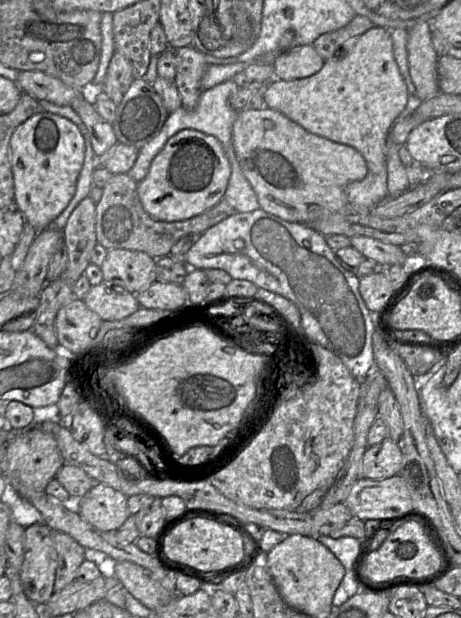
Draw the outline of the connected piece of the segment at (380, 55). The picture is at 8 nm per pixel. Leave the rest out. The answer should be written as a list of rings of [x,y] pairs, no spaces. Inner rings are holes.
[[[373,27],[355,38],[338,56],[335,54],[331,59],[325,60],[316,74],[294,80],[273,79],[263,97],[268,108],[278,110],[310,133],[349,145],[361,153],[367,163],[368,174],[363,180],[349,183],[345,193],[350,211],[371,212],[376,205],[390,197],[387,191],[386,164],[388,134],[405,109],[409,95],[394,58],[390,30]]]

